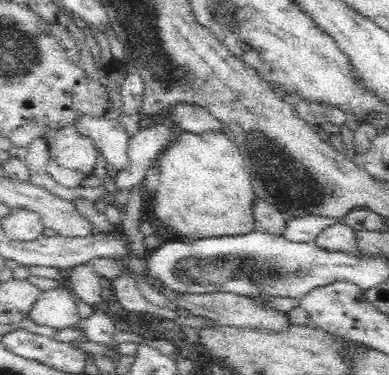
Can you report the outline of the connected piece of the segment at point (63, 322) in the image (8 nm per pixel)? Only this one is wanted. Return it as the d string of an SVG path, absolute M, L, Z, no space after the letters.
M67 284L42 292L42 296L32 306L28 318L40 326L49 326L56 330L73 326L80 316L72 295Z

